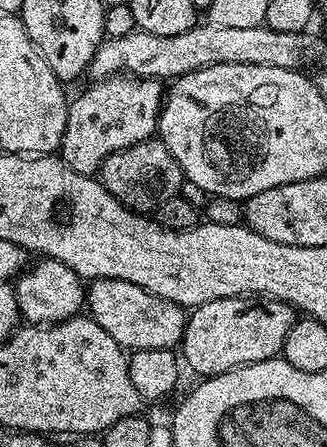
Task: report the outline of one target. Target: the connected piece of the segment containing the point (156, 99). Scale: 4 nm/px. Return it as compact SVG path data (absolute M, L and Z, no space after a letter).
M120 74L96 80L79 97L67 105L67 121L61 159L77 174L95 176L109 154L119 152L143 140L150 140L159 127L159 110L163 107L165 88L149 76Z

